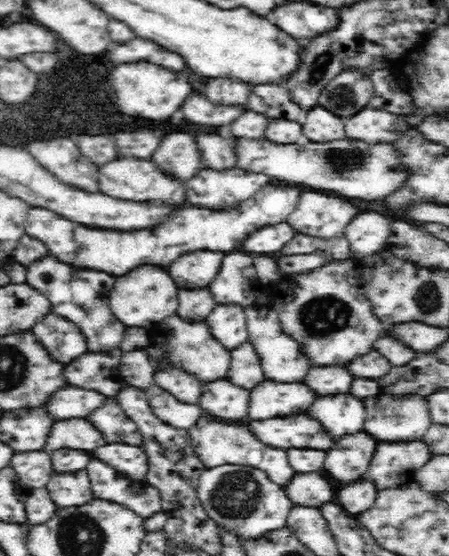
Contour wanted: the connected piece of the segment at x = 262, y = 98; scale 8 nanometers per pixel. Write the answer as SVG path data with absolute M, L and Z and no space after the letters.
M286 83L253 86L251 97L244 108L281 119L299 119L299 115L303 113L303 109L297 103L293 103Z

